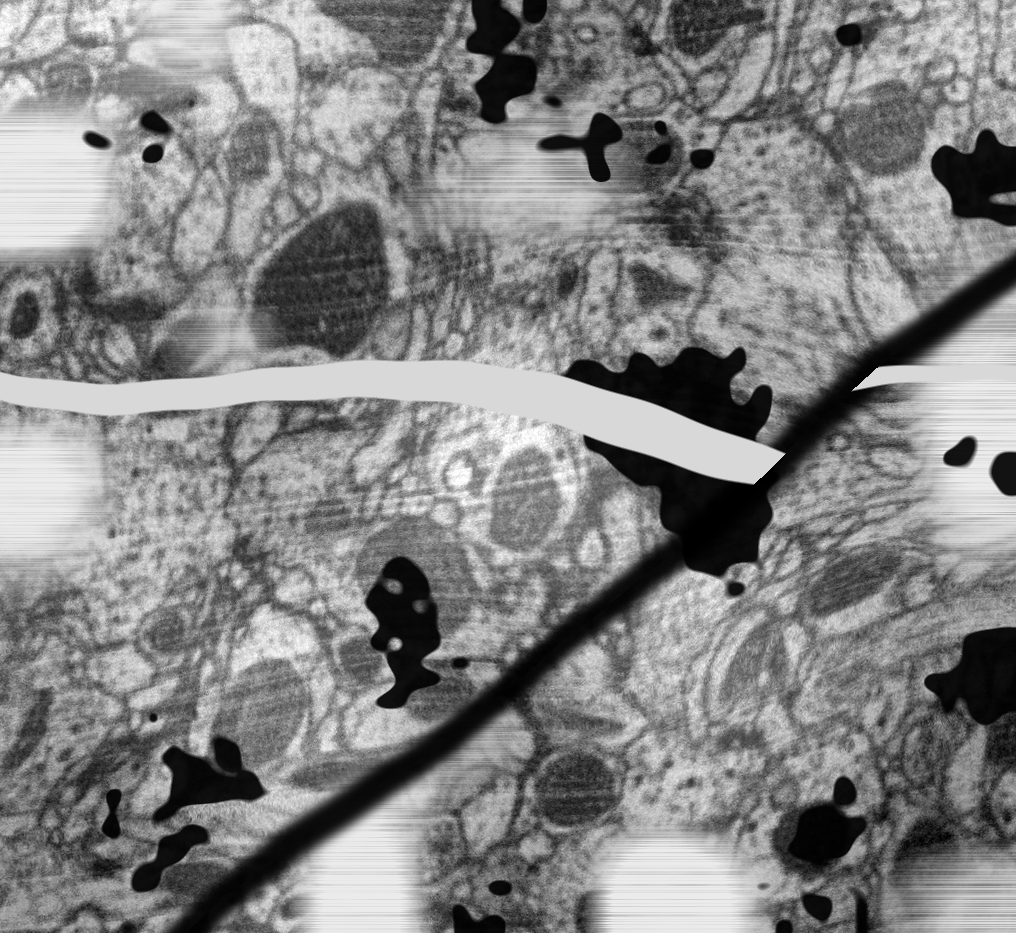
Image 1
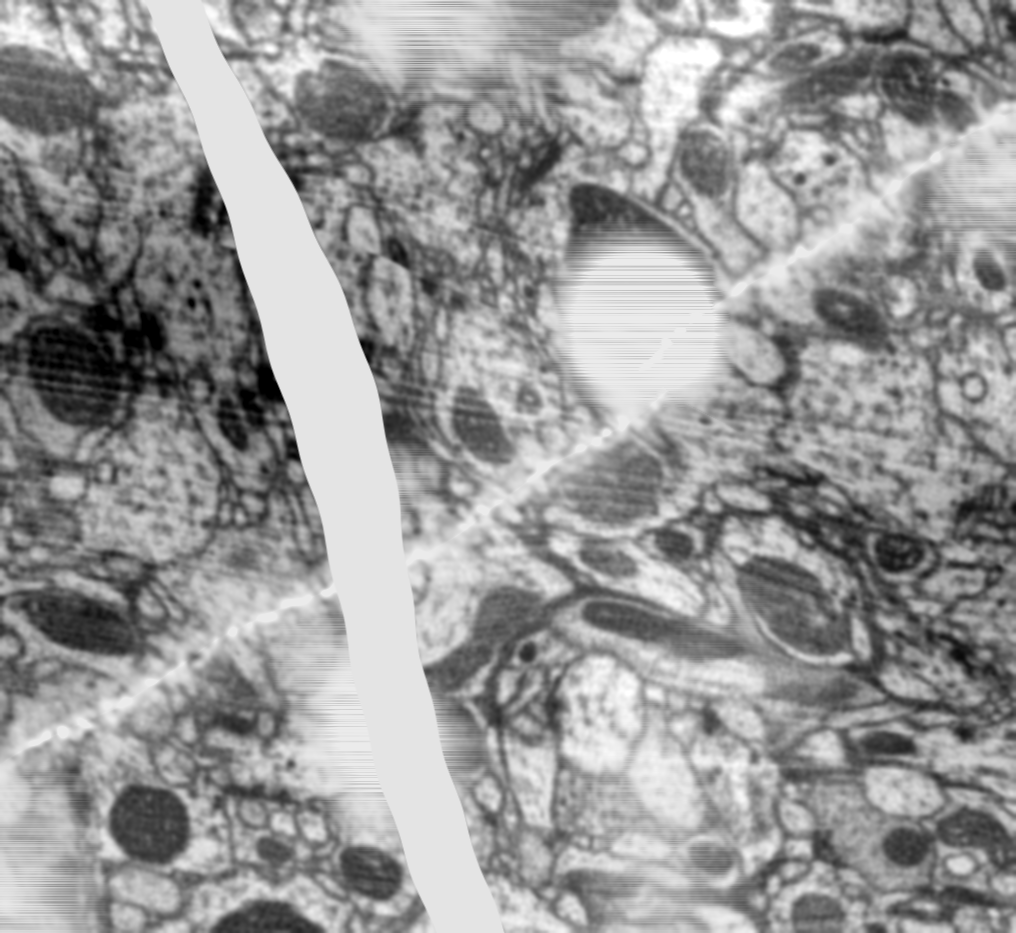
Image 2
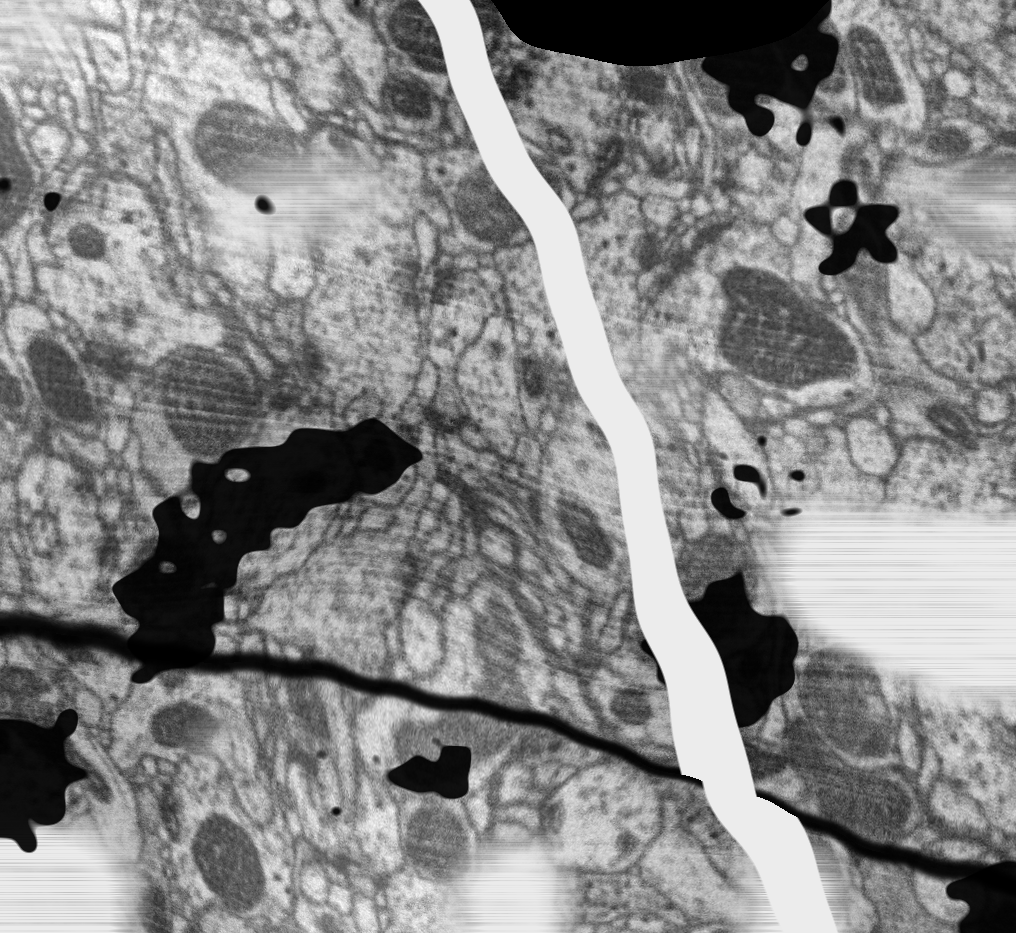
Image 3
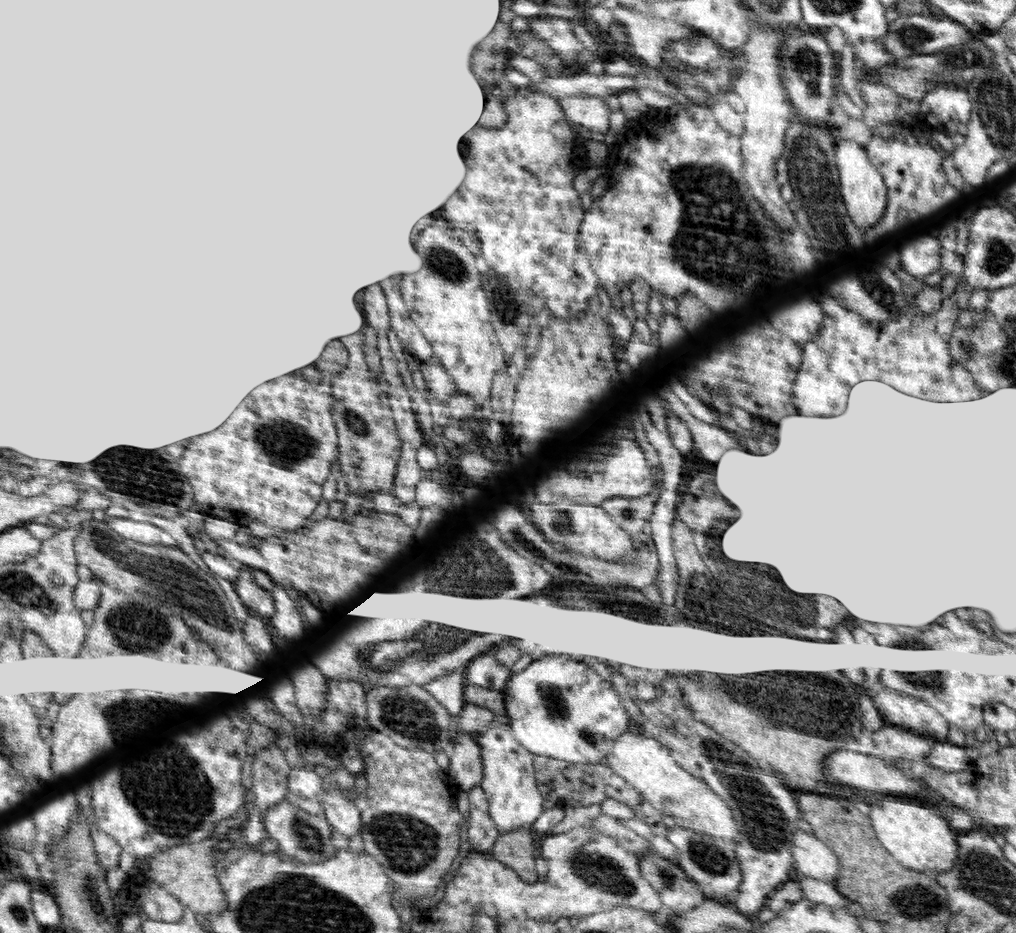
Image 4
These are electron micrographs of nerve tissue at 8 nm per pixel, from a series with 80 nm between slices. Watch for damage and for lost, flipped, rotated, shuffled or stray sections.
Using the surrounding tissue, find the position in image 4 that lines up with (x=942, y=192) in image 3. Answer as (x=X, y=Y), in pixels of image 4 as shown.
(x=893, y=88)

